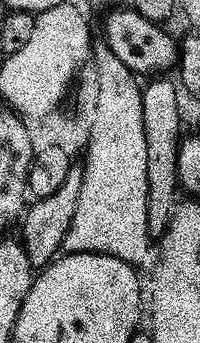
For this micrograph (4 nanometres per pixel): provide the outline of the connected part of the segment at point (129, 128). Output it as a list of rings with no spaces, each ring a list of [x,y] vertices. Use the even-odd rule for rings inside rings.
[[[105,42],[95,45],[94,63],[100,79],[98,115],[82,160],[82,194],[63,251],[113,256],[127,264],[140,266],[154,247],[146,214],[148,147],[146,122],[142,118],[142,84]]]

